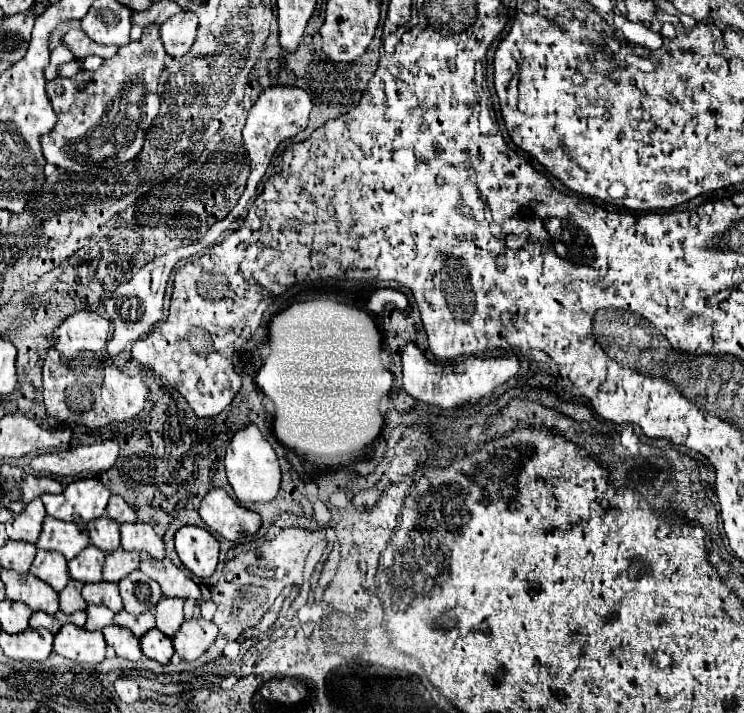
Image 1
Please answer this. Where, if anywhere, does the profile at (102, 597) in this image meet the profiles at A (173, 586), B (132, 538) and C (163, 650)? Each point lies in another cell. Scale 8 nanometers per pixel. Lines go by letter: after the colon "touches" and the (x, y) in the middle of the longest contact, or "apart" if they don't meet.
A: apart
B: apart
C: apart

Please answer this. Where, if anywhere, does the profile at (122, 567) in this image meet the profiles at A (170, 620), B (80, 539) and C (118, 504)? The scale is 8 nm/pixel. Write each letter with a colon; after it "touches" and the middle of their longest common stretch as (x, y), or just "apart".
A: apart
B: apart
C: apart

